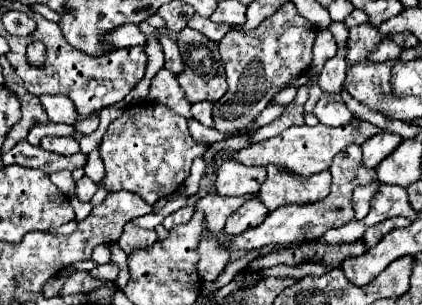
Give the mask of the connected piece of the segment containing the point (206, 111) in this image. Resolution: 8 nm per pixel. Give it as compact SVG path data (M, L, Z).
M206 102L192 104L192 114L206 128L214 128L214 122L212 122L212 104L206 104Z

